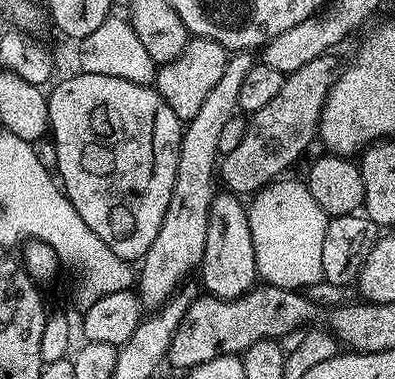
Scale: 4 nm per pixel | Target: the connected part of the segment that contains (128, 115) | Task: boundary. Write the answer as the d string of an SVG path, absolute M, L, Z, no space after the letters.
M84 72L76 73L76 75L60 82L52 91L49 90L48 100L50 102L52 140L56 151L59 153L56 173L60 178L60 185L67 199L72 203L72 207L76 207L80 219L84 219L84 223L88 223L88 227L92 227L92 231L96 236L104 239L104 243L118 258L131 263L137 262L145 257L148 247L152 247L156 235L160 235L160 223L164 223L164 211L168 207L168 199L172 199L172 187L176 183L176 163L178 162L178 152L182 142L183 122L178 120L176 111L172 111L172 107L168 107L166 100L158 94L157 88L130 83L126 79L119 79L115 76Z

